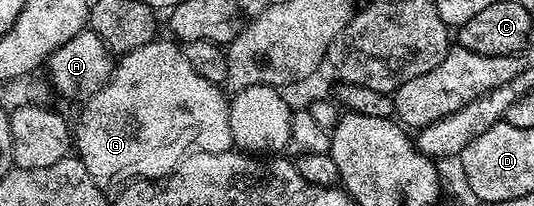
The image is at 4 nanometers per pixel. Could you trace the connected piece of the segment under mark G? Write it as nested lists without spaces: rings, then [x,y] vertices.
[[[156,39],[145,43],[145,47],[137,47],[137,51],[129,51],[122,54],[114,62],[111,77],[105,83],[105,87],[101,87],[101,91],[97,91],[90,99],[82,106],[83,109],[79,113],[79,122],[74,122],[73,125],[73,149],[77,154],[79,161],[85,163],[85,171],[89,171],[89,175],[93,179],[93,183],[97,183],[100,189],[110,190],[110,185],[114,187],[122,187],[136,179],[162,179],[187,156],[188,153],[226,153],[232,148],[232,140],[230,135],[229,113],[230,104],[229,97],[222,93],[220,86],[209,79],[203,78],[193,64],[186,58],[184,50],[180,48],[174,40]]]

